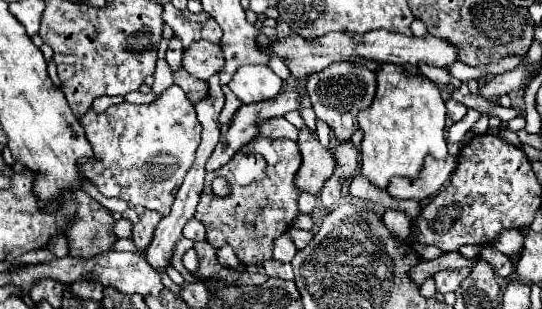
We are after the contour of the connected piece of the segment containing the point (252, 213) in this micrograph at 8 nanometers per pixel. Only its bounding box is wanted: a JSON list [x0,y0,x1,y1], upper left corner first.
[196,139,300,265]

